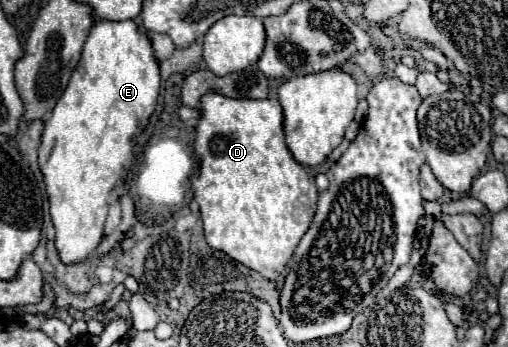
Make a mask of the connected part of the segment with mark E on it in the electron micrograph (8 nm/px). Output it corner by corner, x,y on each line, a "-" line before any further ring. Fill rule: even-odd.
95,21
89,39
83,47
77,69
73,71
67,89
57,101
39,147
39,169
43,173
45,189
49,195
49,213
55,227
55,247
59,261
75,265
85,261
93,249
101,243
103,223
107,209
113,203
111,195
117,195
123,187
125,175
133,161
133,135
145,127
151,113
155,111
159,97
159,63
155,59
151,41
139,33
133,21

